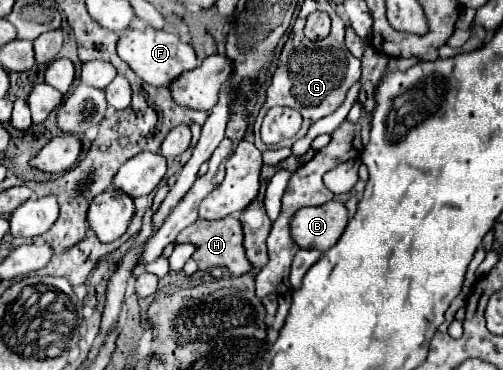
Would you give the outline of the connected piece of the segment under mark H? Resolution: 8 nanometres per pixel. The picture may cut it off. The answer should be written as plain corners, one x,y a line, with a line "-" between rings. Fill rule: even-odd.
227,216
223,220
217,222
207,222
207,220
197,220
195,224
187,226
183,232
179,232
179,236
175,238
175,246
179,244
193,244
195,252
193,252
193,260
197,262
199,270
207,270
207,268
215,268
215,266
223,266
231,276
241,276
245,272
251,270
249,260
245,258
245,248
243,248
243,230
241,230
241,222
237,216

